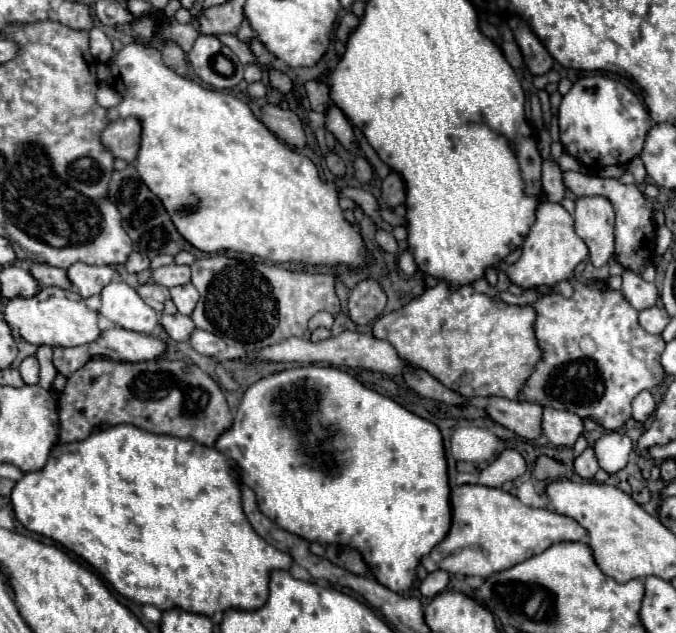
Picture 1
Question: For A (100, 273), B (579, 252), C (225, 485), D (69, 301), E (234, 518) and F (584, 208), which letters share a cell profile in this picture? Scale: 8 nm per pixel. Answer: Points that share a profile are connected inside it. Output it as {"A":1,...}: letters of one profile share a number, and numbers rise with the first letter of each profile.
{"A":1,"B":2,"C":3,"D":4,"E":3,"F":5}

